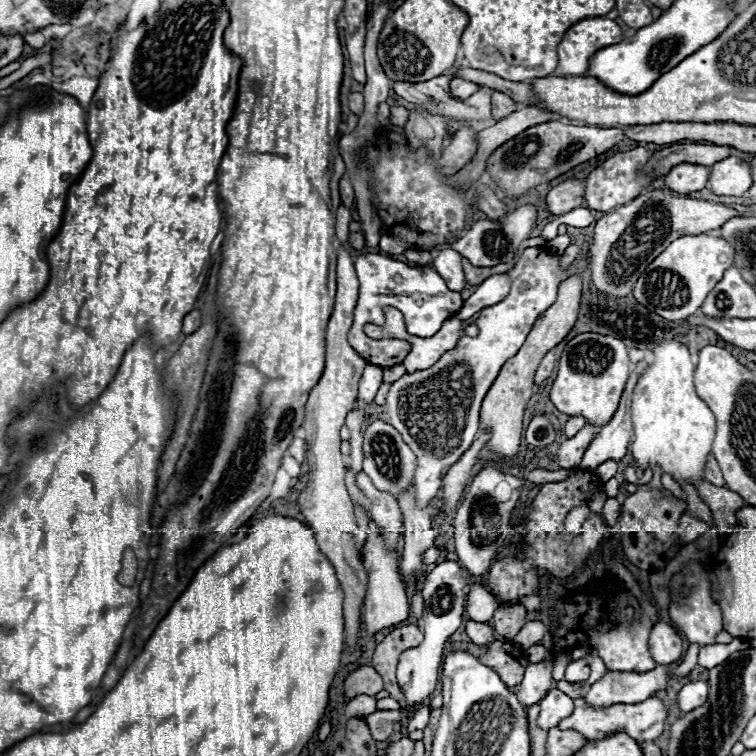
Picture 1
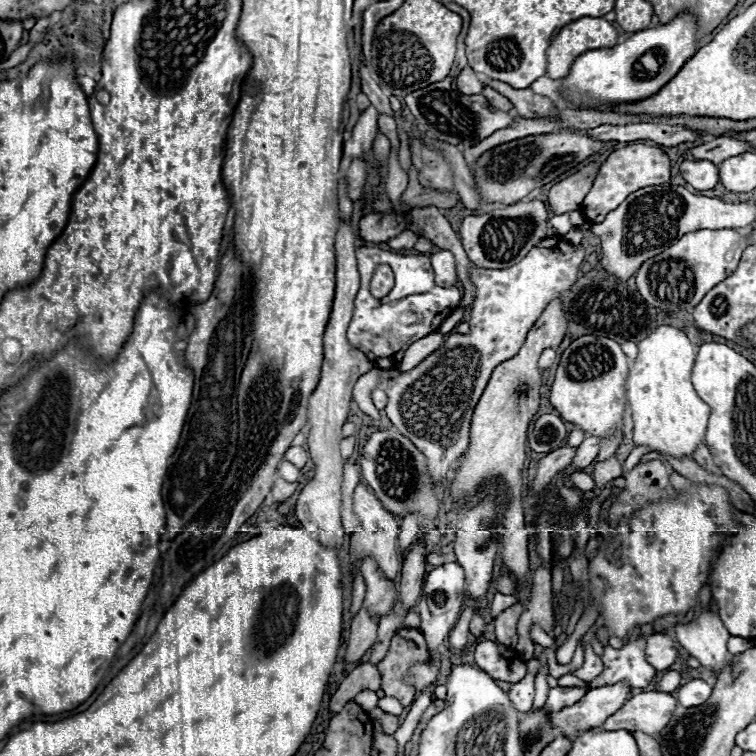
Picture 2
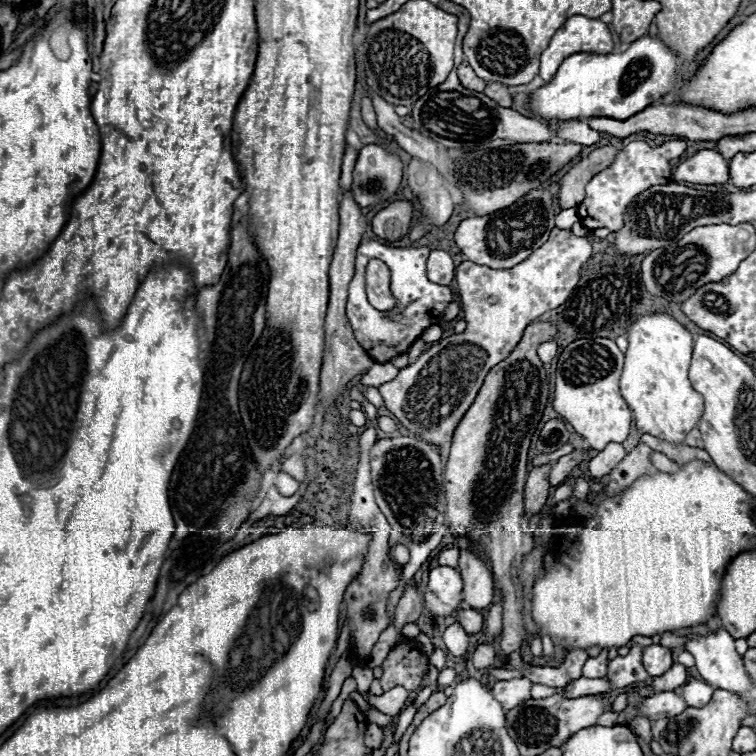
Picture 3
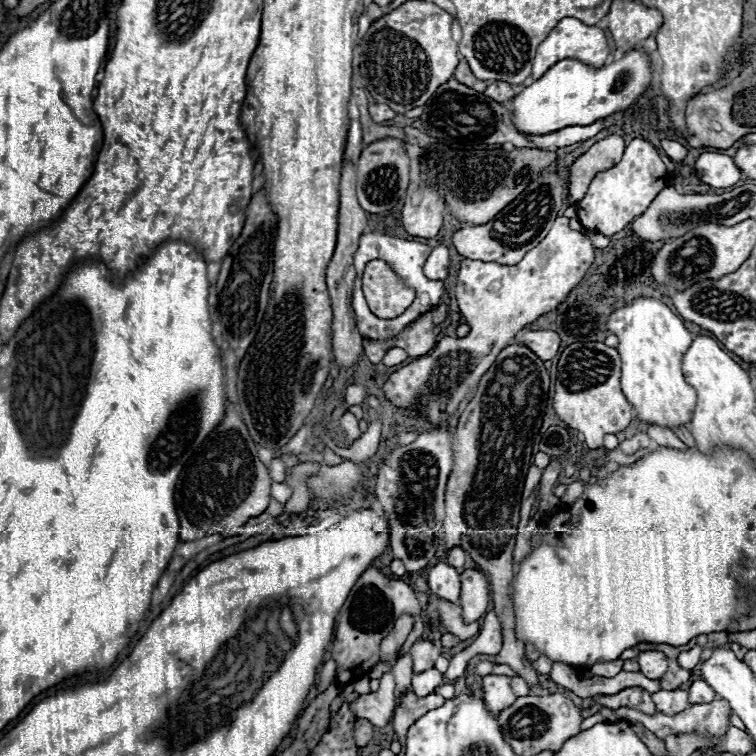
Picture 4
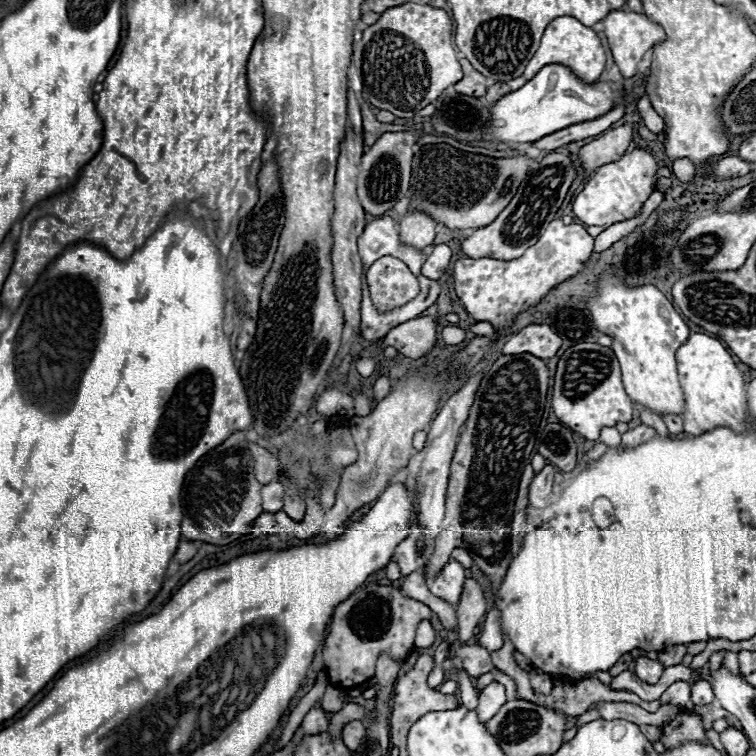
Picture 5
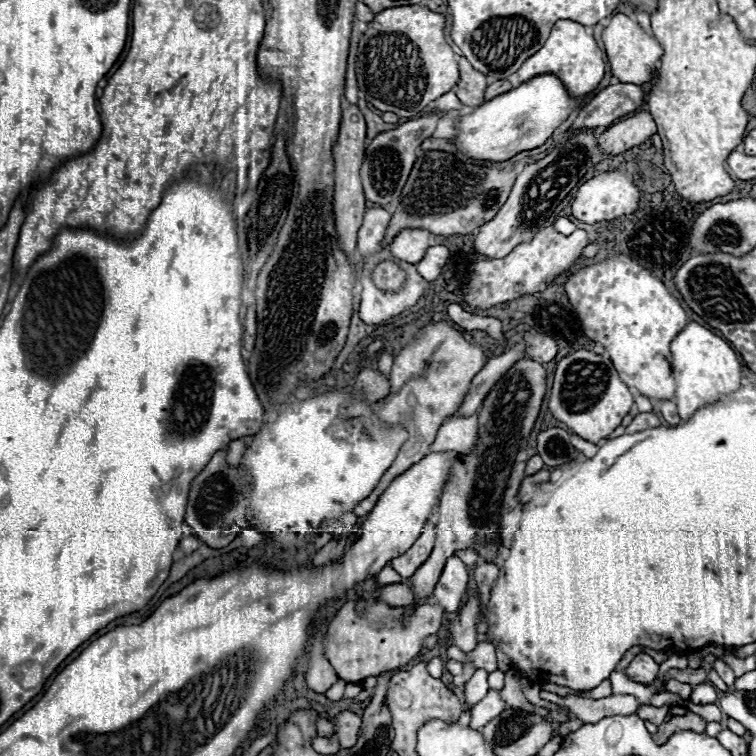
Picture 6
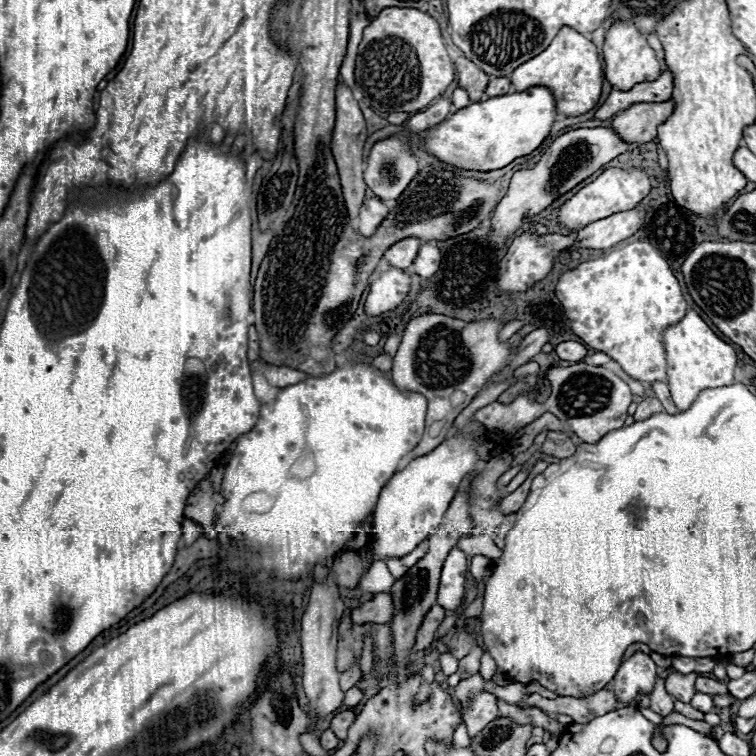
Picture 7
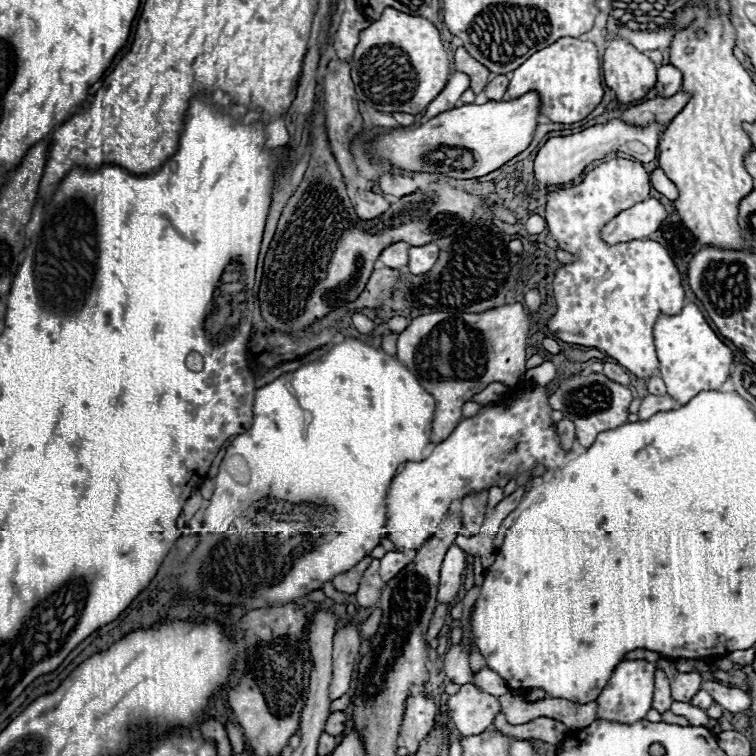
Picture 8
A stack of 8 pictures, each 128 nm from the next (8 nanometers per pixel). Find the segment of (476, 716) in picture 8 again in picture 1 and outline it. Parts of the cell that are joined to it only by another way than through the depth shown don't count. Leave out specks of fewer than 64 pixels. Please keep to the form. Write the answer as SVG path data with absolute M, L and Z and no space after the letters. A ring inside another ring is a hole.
M546 662L530 664L526 668L524 680L520 682L520 690L516 696L524 706L538 704L546 696L548 688L552 688L550 682L552 682L552 666L546 666Z

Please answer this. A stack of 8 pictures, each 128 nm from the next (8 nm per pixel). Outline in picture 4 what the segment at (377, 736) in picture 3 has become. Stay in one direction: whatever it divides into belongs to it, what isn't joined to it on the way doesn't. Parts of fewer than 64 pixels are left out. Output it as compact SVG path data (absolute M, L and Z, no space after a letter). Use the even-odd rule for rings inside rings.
M360 718L360 720L356 720L356 724L354 724L354 742L356 742L356 746L358 748L364 748L370 740L372 740L372 736L374 736L374 726L368 722L368 720L364 720L364 718Z

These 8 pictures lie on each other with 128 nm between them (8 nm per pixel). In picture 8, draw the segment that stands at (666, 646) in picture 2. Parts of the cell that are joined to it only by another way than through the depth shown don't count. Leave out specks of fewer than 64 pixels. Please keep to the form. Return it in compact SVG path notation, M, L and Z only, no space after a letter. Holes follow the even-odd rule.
M624 660L616 666L612 672L612 678L608 680L602 694L596 698L598 720L618 722L618 724L636 724L642 722L652 708L652 694L654 694L654 662L646 660Z

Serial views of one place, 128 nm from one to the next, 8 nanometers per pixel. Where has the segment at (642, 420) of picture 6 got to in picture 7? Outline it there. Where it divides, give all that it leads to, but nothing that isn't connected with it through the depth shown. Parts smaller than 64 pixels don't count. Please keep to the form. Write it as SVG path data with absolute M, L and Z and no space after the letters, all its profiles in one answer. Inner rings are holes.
M644 398L640 404L638 404L638 410L634 414L634 420L644 420L656 412L664 412L664 406L658 398Z

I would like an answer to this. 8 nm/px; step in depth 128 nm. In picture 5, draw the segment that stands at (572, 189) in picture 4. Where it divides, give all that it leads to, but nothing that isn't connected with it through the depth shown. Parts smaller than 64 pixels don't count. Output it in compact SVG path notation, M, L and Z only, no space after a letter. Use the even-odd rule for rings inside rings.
M624 124L618 128L610 128L608 132L598 136L590 144L582 146L580 162L584 170L590 172L612 160L620 160L620 156L624 156L624 152L628 150L632 142L632 134L634 134L632 124Z

